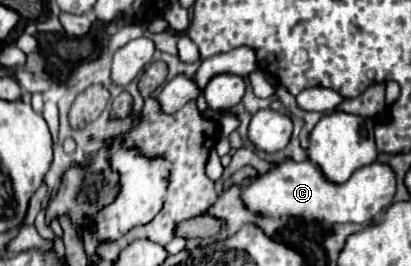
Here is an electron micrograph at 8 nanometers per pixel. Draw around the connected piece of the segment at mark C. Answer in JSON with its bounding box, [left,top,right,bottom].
[241,159,395,225]

